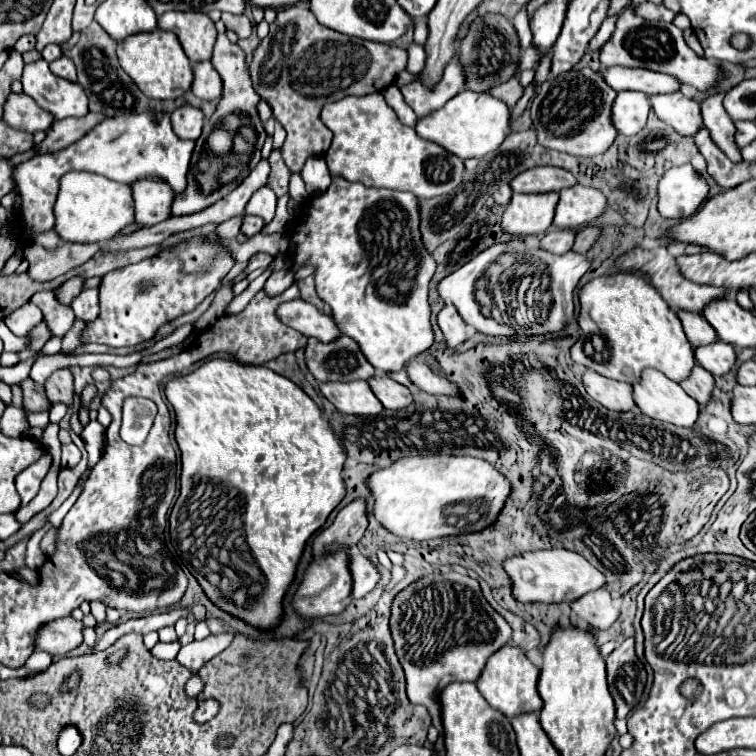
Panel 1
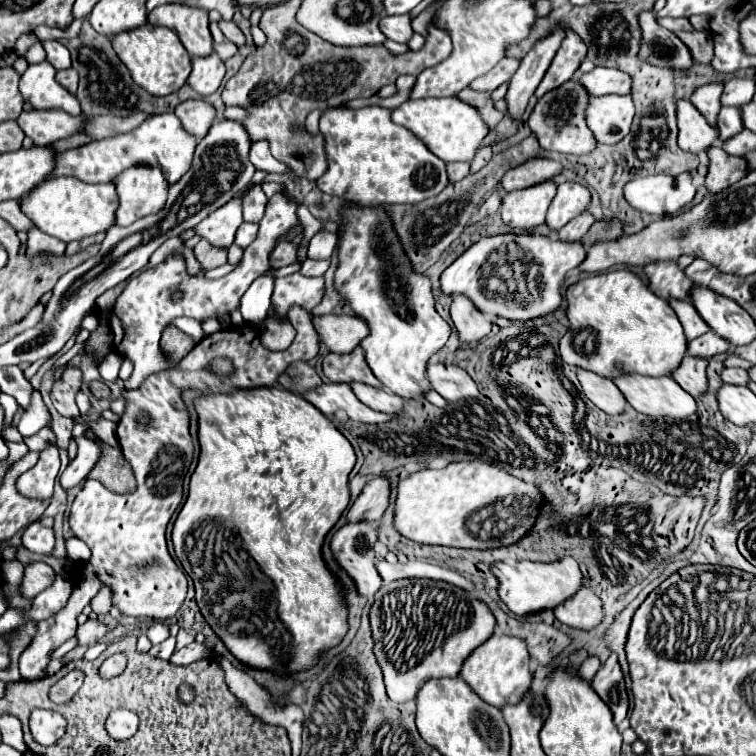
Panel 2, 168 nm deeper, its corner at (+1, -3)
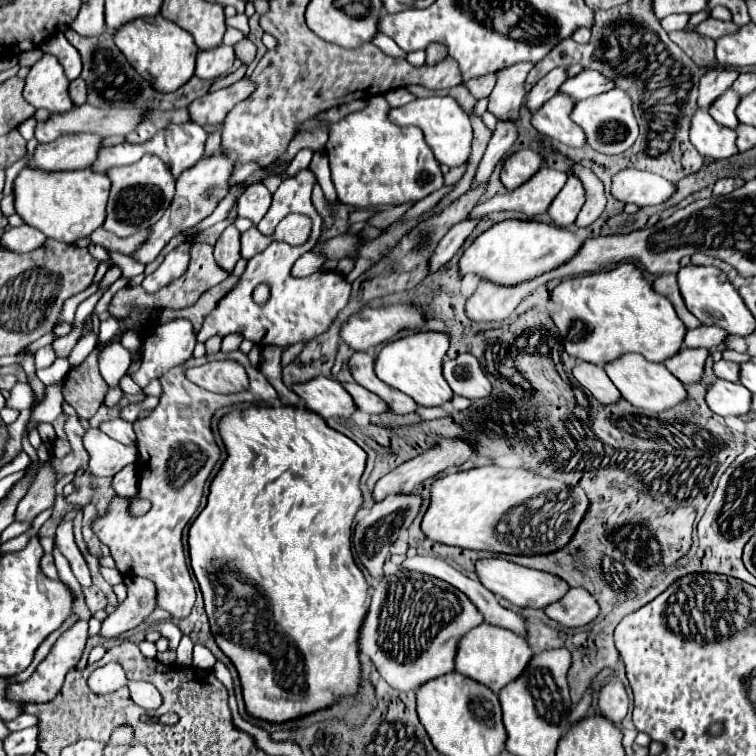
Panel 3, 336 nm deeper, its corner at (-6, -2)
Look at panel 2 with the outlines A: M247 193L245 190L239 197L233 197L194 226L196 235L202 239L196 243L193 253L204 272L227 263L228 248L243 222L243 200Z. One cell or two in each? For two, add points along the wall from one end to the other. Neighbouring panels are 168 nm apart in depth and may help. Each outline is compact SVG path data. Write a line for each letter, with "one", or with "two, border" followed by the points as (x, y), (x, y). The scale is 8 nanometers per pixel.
A: two, border (202, 238), (206, 238), (216, 247), (227, 248)

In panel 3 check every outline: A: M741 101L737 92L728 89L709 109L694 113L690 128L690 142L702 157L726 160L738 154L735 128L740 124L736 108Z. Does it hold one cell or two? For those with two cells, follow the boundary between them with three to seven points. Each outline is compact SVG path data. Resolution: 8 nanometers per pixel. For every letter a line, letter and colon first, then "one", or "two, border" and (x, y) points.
A: two, border (706, 110), (718, 123), (734, 129)

